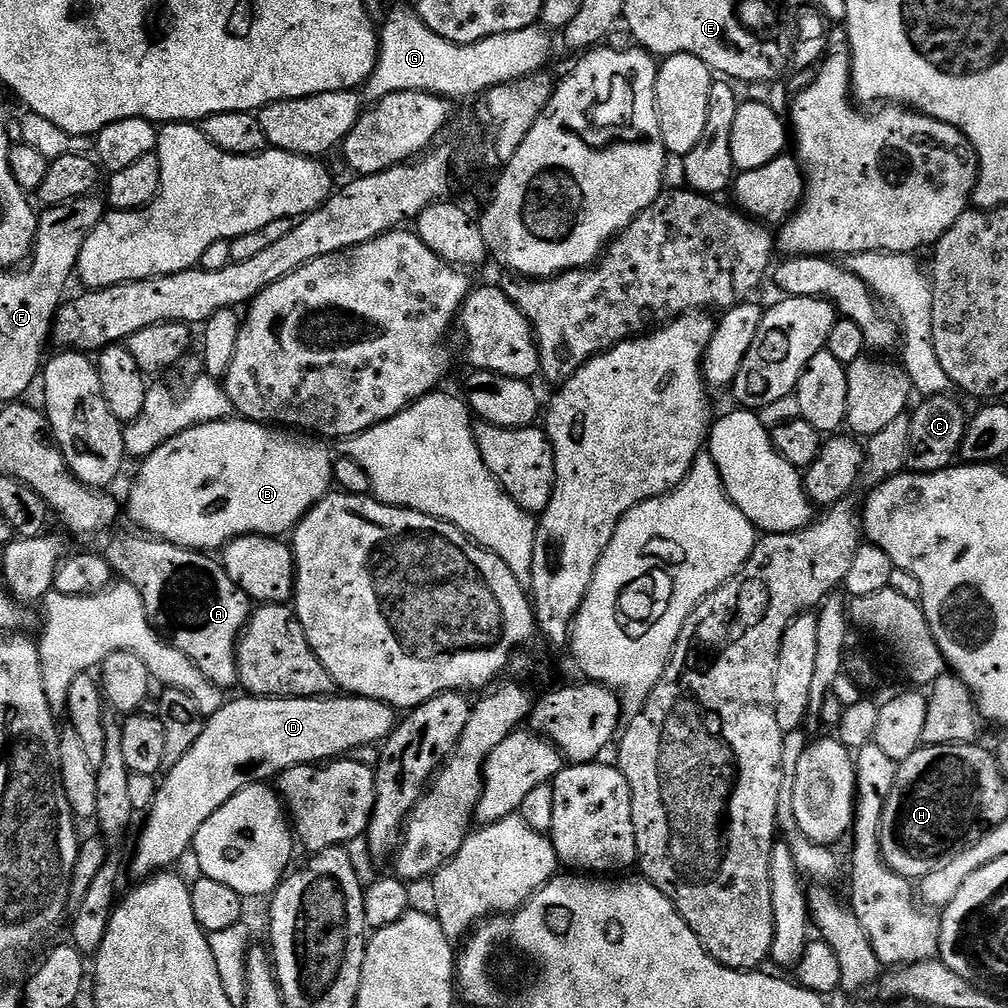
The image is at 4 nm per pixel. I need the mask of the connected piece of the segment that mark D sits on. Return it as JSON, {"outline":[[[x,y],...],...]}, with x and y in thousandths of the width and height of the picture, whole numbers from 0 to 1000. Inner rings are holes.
{"outline":[[[242,688],[239,691],[239,694],[227,693],[211,710],[203,713],[200,728],[196,728],[196,736],[192,736],[192,740],[188,740],[188,744],[185,744],[185,748],[181,748],[180,755],[166,763],[167,771],[163,775],[162,773],[158,775],[155,790],[152,792],[150,801],[145,806],[147,814],[144,815],[143,822],[139,825],[139,834],[135,837],[135,850],[131,853],[131,865],[135,869],[139,869],[135,871],[150,871],[164,863],[170,862],[172,860],[170,857],[175,857],[183,848],[188,848],[190,836],[200,819],[200,815],[204,815],[204,812],[208,812],[208,808],[212,808],[220,800],[224,800],[224,796],[228,796],[228,792],[232,792],[232,788],[236,788],[236,784],[240,784],[245,778],[269,775],[269,770],[270,773],[277,771],[278,767],[285,764],[285,762],[291,762],[297,758],[316,758],[340,751],[342,748],[352,747],[349,746],[352,742],[361,742],[364,738],[374,737],[373,739],[376,739],[384,734],[385,729],[389,727],[389,723],[395,717],[394,703],[388,702],[387,699],[381,698],[377,694],[368,694],[362,690],[341,688],[338,689],[338,694],[333,691],[333,688],[323,690],[286,690],[285,692],[259,692]]]}

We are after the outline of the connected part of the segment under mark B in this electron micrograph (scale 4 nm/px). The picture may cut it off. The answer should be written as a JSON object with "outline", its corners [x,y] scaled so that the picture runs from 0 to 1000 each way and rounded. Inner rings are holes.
{"outline":[[[227,415],[224,417],[213,417],[192,423],[188,427],[181,427],[173,435],[161,438],[153,450],[142,453],[139,469],[135,472],[135,477],[131,480],[131,485],[127,488],[127,504],[125,500],[125,512],[128,512],[136,525],[142,526],[148,533],[158,534],[176,540],[182,544],[193,544],[195,546],[218,546],[229,536],[236,535],[237,532],[272,532],[281,533],[289,529],[297,520],[300,513],[309,506],[320,492],[326,491],[330,487],[329,481],[329,448],[324,444],[322,438],[317,435],[311,435],[306,431],[295,431],[290,427],[283,427],[278,423],[267,423],[257,421],[251,417],[241,415]]]}

